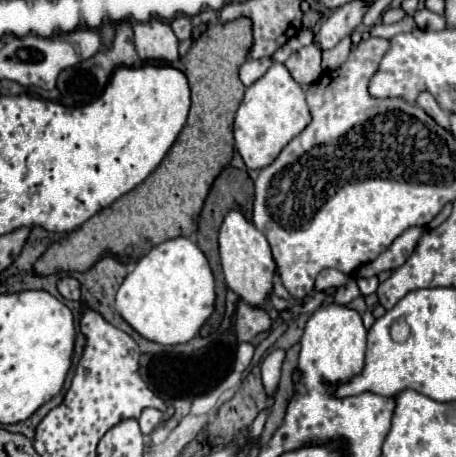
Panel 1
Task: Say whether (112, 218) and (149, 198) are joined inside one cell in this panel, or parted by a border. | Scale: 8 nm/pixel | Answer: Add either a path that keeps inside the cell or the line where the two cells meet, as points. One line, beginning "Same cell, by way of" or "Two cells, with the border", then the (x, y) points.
Same cell, by way of (126, 204)

